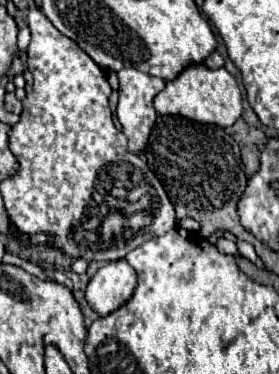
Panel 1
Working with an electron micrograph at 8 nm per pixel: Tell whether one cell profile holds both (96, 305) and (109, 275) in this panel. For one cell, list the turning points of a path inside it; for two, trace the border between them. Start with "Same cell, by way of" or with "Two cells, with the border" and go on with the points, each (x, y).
Same cell, by way of (107, 291)

